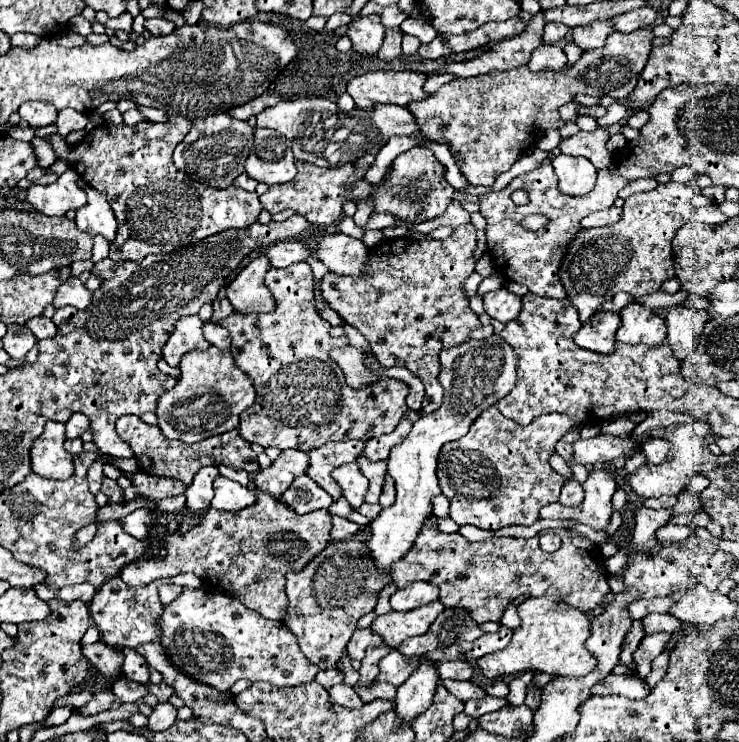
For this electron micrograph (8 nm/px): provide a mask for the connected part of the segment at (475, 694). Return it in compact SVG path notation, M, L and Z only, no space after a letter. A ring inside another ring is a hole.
M444 681L444 687L448 687L448 691L452 695L456 695L462 701L470 701L470 699L482 699L488 693L478 687L474 681Z

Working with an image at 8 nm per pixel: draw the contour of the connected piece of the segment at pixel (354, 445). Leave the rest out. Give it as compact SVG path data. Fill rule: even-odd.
M344 441L344 443L326 443L318 449L308 451L310 457L310 467L308 467L308 475L322 487L326 489L332 499L342 497L340 485L332 479L332 471L342 465L342 463L350 463L356 461L356 457L360 455L360 451L364 449L364 443L360 441Z

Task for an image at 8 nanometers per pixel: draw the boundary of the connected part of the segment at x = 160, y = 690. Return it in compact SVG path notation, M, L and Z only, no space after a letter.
M148 683L146 687L148 687L148 693L156 695L160 703L166 703L166 701L170 699L170 695L174 693L174 691L172 691L172 687L170 687L170 685L166 685L166 683L160 683L160 685L154 685L154 683Z

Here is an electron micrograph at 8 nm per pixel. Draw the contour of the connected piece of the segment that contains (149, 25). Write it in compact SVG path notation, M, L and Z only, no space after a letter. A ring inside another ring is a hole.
M156 17L156 19L146 19L146 29L152 35L170 35L176 29L176 25L164 17Z

